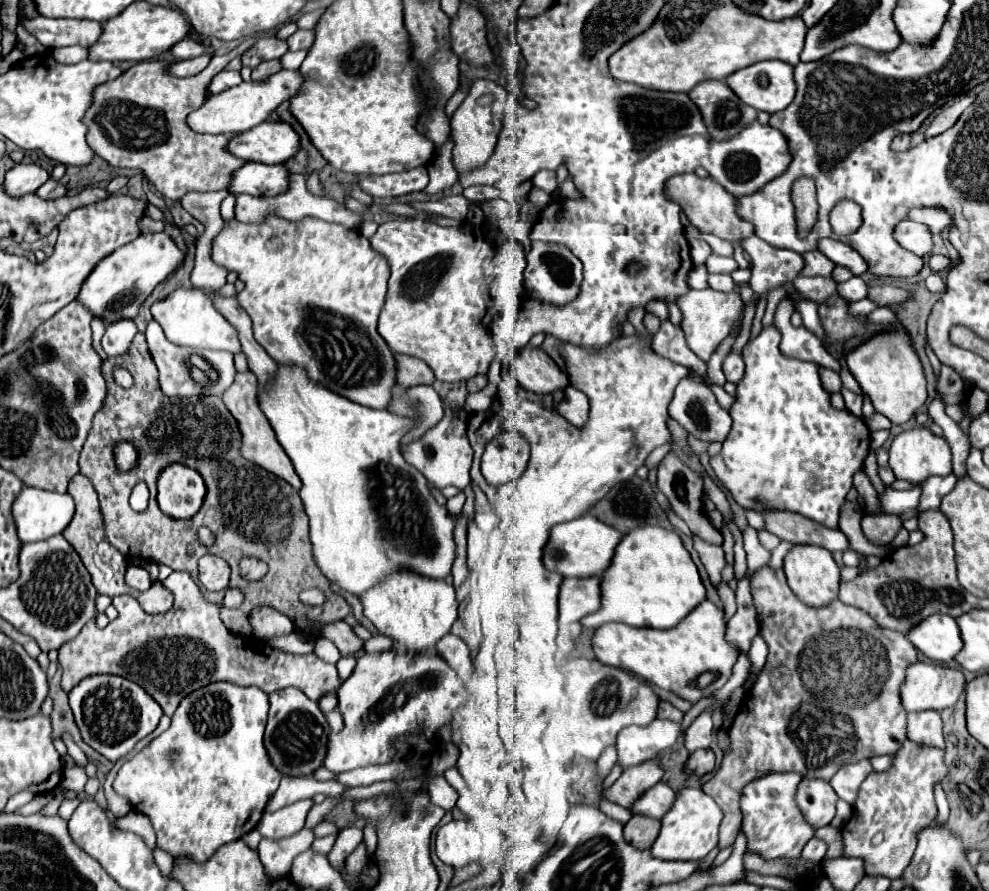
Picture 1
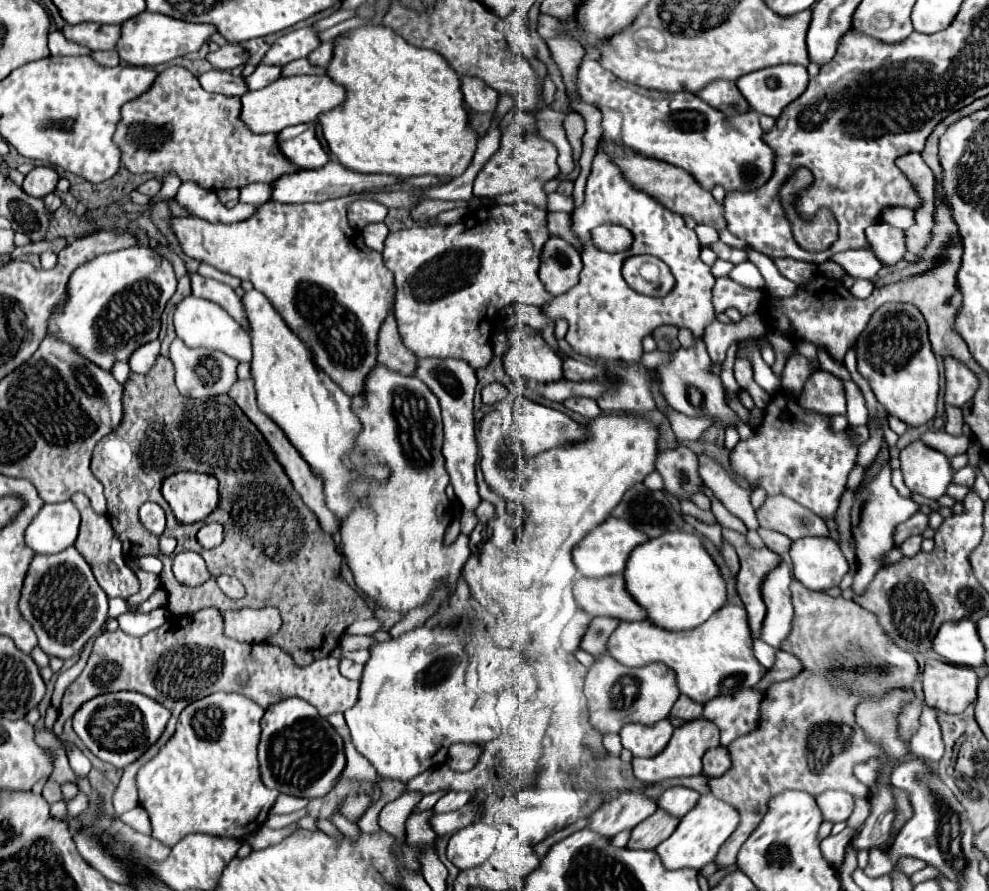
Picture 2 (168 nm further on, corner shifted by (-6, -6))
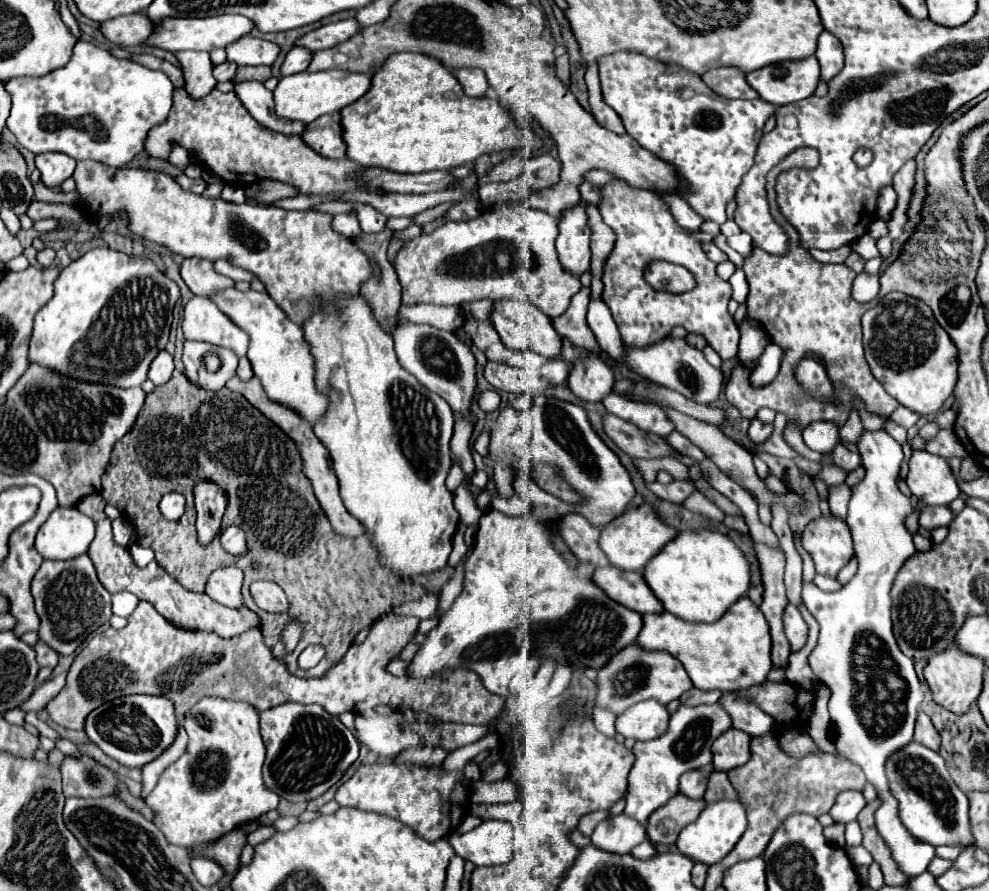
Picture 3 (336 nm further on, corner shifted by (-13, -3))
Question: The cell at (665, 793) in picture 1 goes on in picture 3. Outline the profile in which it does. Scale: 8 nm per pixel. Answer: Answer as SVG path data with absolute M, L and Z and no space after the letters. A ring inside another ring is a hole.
M709 764L709 768L701 768L699 772L685 772L685 776L681 776L681 780L679 780L679 792L691 800L701 800L711 772L713 772L711 764Z

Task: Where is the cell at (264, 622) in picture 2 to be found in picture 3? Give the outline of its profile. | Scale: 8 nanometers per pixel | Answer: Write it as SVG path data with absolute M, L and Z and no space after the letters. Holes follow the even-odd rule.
M89 494L85 498L81 498L77 502L77 510L83 514L89 514L97 526L95 532L95 540L89 546L89 558L93 560L95 568L97 568L97 576L101 580L101 584L111 592L131 592L135 594L139 600L145 600L149 604L153 604L153 608L157 612L161 612L169 622L187 628L187 630L209 630L215 632L223 638L233 638L239 636L247 630L253 630L257 626L261 626L261 618L251 612L249 608L227 608L215 600L211 600L207 594L195 594L189 592L185 588L181 588L181 584L177 584L177 580L173 580L161 566L157 566L155 562L151 562L145 568L139 568L133 560L127 548L115 544L113 540L113 532L111 532L111 520L105 516L103 508L105 508L105 500L99 494Z

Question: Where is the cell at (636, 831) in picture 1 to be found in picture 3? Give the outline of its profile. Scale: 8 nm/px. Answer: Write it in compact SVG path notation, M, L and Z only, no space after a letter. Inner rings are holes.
M673 796L665 806L657 808L647 820L647 838L653 844L675 844L679 832L697 820L701 810L705 808L705 800L689 800L687 796Z

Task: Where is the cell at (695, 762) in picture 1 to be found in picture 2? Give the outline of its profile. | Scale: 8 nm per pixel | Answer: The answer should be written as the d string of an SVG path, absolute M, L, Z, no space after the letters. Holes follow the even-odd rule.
M722 745L706 751L706 755L704 755L704 773L708 777L724 775L724 771L728 771L730 765L732 765L730 763L730 753Z

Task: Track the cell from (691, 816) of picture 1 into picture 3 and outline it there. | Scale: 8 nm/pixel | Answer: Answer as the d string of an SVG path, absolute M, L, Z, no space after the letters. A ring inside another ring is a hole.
M739 800L709 802L705 806L705 810L699 814L699 818L693 824L689 824L685 830L681 830L675 846L681 854L691 858L693 862L703 862L703 864L711 866L711 864L717 864L719 860L723 860L733 850L733 846L737 844L737 840L741 838L745 828L747 828L747 816L745 816L745 808Z

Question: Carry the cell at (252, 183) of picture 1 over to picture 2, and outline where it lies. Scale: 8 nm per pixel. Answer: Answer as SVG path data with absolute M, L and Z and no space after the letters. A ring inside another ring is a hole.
M328 163L320 169L312 169L312 171L298 171L292 175L284 175L278 181L274 181L274 193L272 193L272 201L278 203L320 203L320 201L328 201L328 199L338 199L344 195L352 195L352 193L360 193L360 191L370 191L370 189L382 189L382 187L390 187L390 185L398 185L404 179L398 179L394 175L364 175L364 173L356 173L350 171L348 167L342 167L340 163Z

